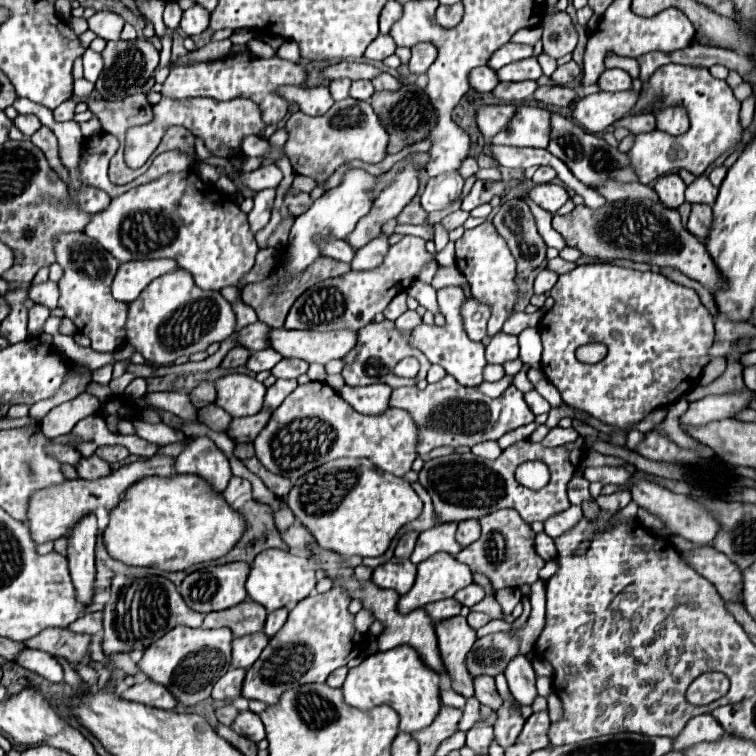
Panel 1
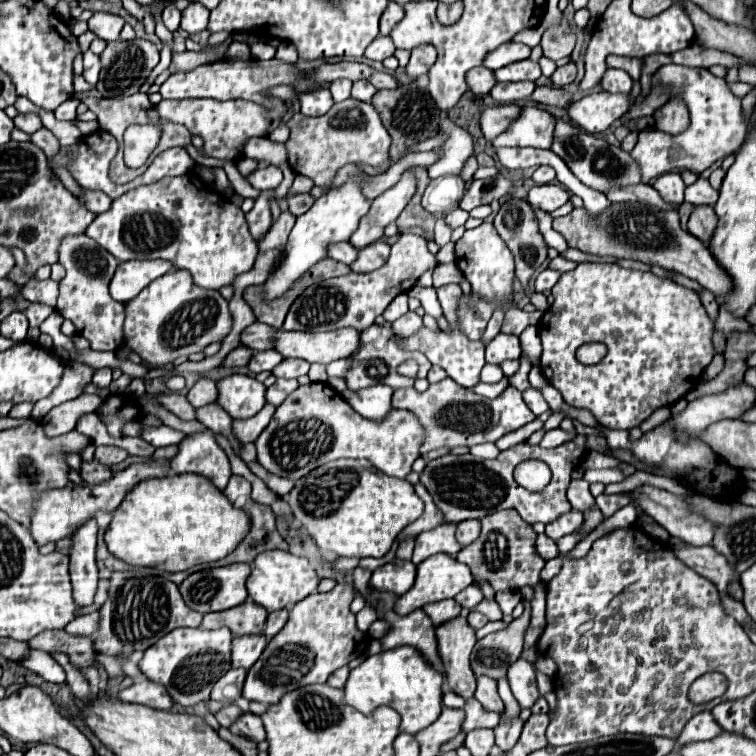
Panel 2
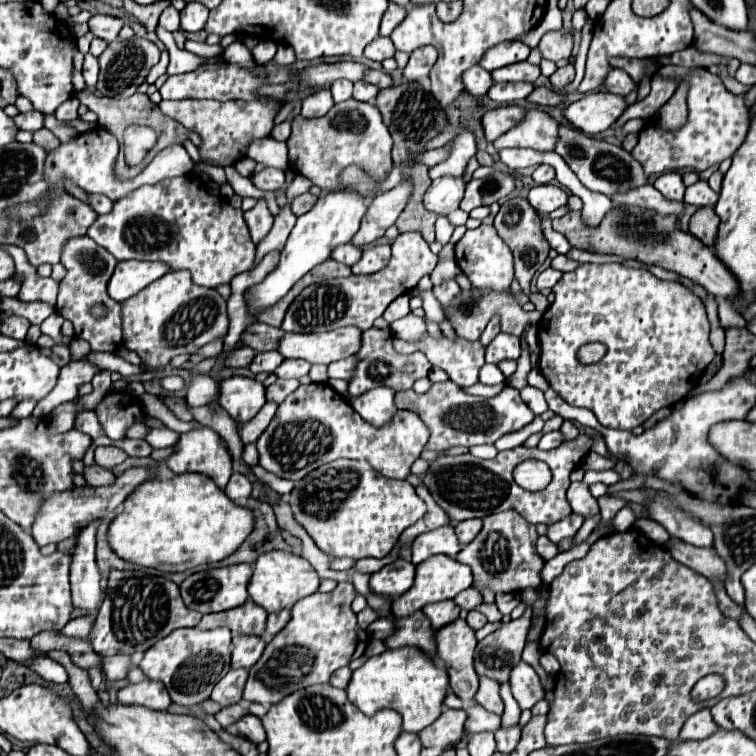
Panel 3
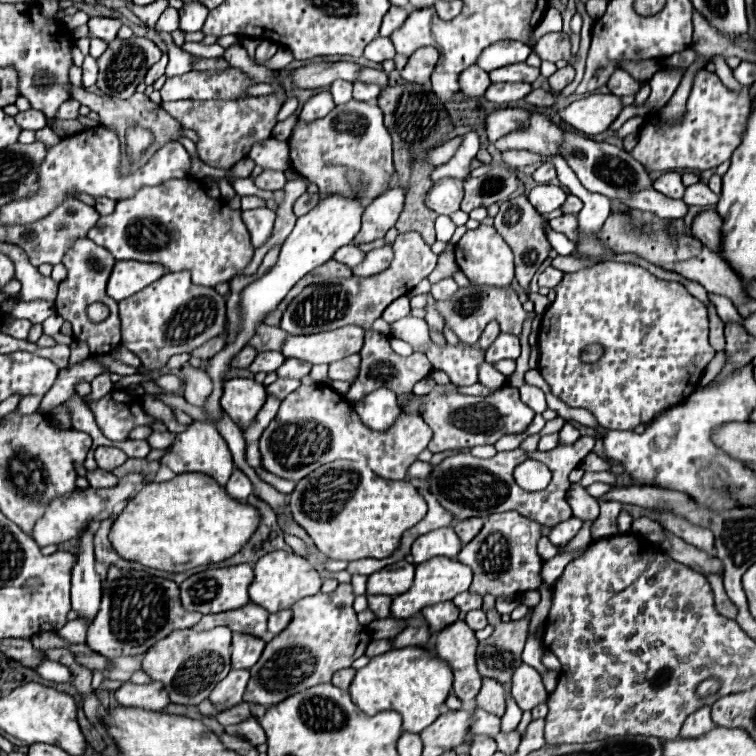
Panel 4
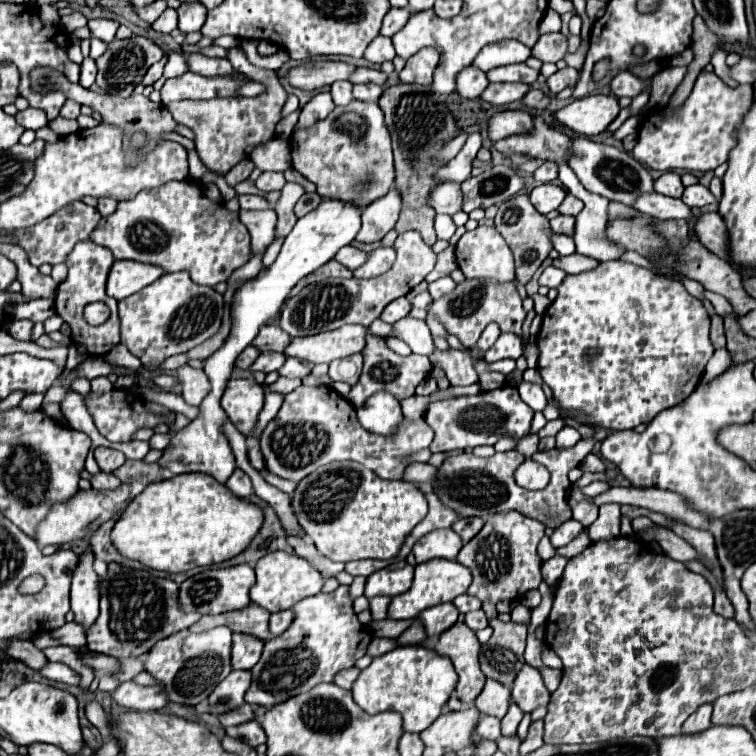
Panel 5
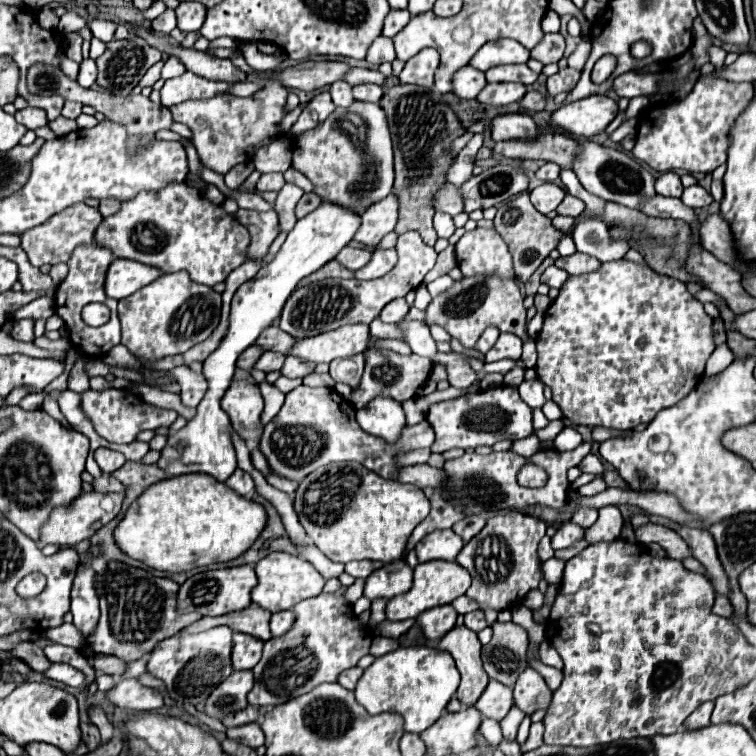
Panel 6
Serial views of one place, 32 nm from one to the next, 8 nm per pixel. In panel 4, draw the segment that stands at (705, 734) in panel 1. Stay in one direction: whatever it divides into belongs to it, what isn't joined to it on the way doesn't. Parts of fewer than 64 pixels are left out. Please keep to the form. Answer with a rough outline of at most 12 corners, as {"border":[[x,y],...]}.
{"border":[[710,706],[686,718],[680,736],[698,738],[714,728]]}

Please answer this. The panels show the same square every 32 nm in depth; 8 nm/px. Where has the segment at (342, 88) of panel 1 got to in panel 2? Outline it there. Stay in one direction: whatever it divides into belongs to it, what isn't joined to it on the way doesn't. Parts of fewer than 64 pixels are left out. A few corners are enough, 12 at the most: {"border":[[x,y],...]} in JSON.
{"border":[[350,80],[330,84],[334,102],[348,100],[352,92]]}

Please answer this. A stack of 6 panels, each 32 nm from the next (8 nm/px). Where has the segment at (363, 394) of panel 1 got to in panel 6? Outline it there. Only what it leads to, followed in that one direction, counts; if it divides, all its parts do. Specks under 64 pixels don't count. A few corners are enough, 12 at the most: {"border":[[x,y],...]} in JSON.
{"border":[[378,396],[356,412],[364,432],[396,444],[406,426],[402,404]]}

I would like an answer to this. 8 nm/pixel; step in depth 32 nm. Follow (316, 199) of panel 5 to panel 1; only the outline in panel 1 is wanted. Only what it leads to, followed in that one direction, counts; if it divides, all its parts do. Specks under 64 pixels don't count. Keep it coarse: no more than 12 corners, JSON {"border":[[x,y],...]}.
{"border":[[306,192],[286,194],[284,204],[290,214],[300,216],[312,206]]}

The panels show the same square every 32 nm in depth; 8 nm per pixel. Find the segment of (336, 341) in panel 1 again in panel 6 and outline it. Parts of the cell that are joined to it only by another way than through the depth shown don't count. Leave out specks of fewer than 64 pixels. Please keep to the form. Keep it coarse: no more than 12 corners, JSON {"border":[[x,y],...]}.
{"border":[[366,324],[342,326],[296,340],[292,356],[332,362],[362,354]]}

